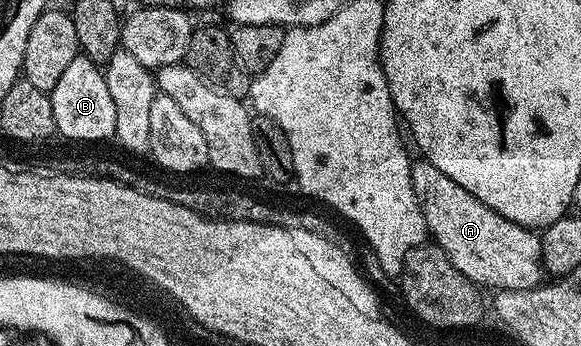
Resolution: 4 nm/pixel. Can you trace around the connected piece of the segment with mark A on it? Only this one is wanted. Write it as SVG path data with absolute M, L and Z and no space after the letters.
M419 160L411 167L413 176L413 192L417 192L417 200L423 209L427 233L433 239L434 245L440 246L449 256L453 268L461 272L476 286L497 290L534 290L544 281L543 272L545 265L543 253L539 243L540 235L534 230L529 230L521 224L513 224L513 220L505 220L489 204L481 204L473 192L465 192L457 180L449 180L441 168L433 168L433 164L426 160Z

